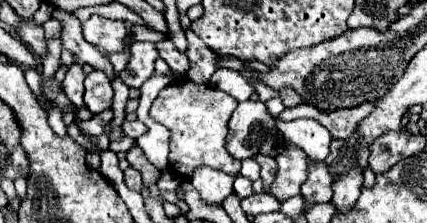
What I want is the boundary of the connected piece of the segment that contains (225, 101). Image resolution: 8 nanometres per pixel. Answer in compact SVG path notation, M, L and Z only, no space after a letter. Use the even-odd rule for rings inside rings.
M182 80L170 84L160 92L150 108L150 116L170 130L170 166L172 170L182 176L190 178L192 170L198 166L218 168L231 176L238 176L241 161L233 158L226 148L224 140L228 134L228 120L236 108L236 98L230 94L210 88L208 84L196 84L190 80Z

